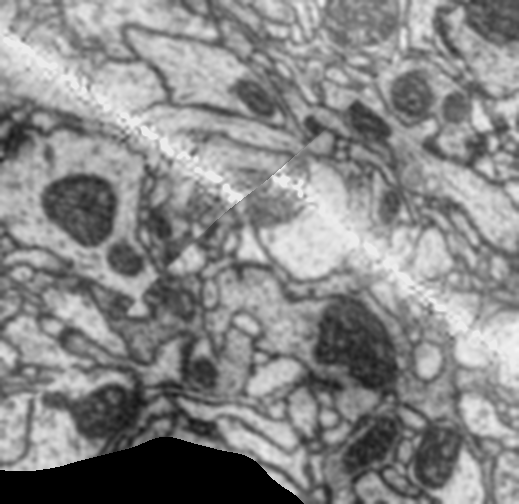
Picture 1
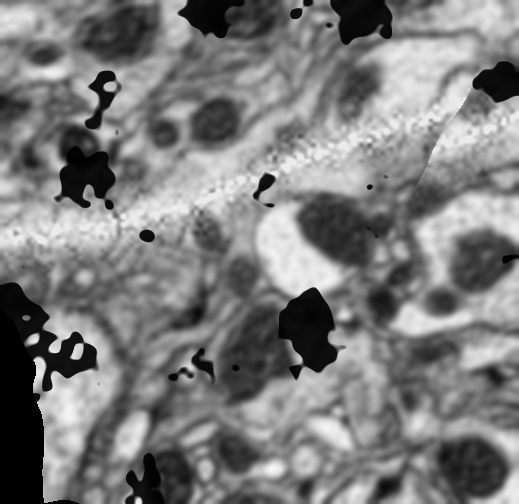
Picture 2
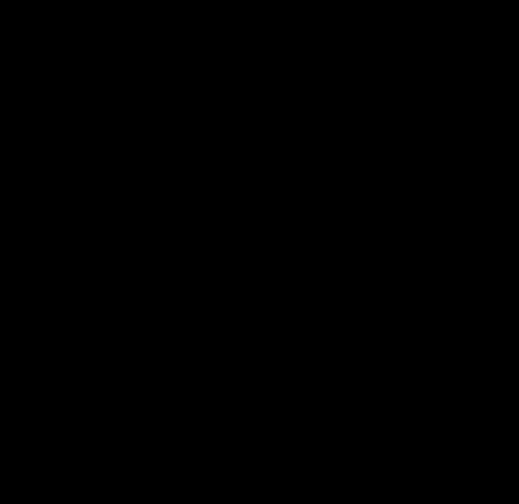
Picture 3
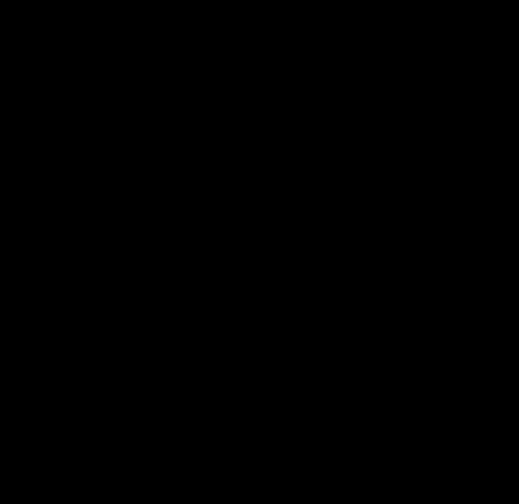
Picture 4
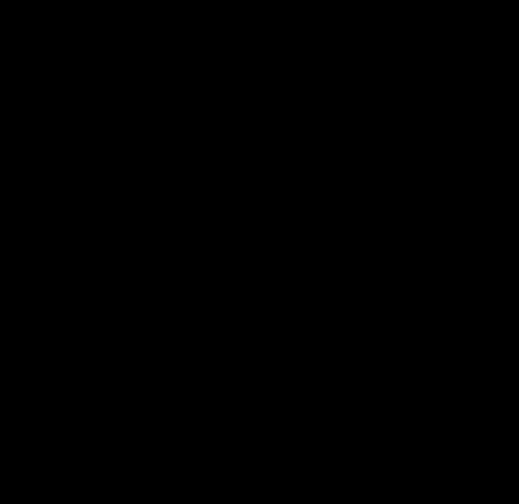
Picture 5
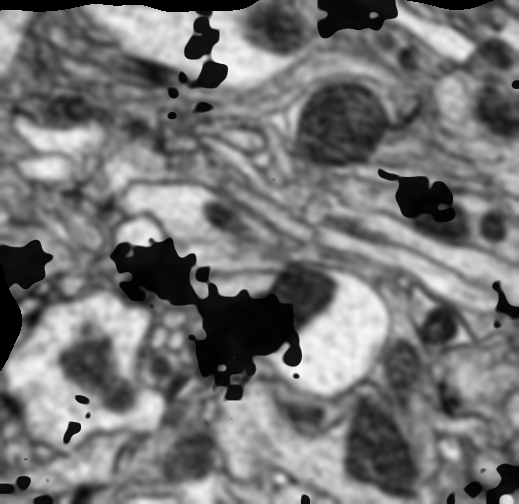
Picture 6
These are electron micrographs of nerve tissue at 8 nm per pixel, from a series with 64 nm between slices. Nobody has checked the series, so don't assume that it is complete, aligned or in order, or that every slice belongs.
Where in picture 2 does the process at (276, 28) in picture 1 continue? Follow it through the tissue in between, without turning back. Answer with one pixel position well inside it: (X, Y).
(319, 18)

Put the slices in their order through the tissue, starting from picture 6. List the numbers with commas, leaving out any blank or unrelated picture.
6, 2, 1

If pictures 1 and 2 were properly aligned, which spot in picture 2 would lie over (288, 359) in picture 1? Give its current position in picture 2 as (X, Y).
(306, 414)

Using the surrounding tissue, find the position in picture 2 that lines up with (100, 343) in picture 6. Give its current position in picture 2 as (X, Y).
(472, 245)

